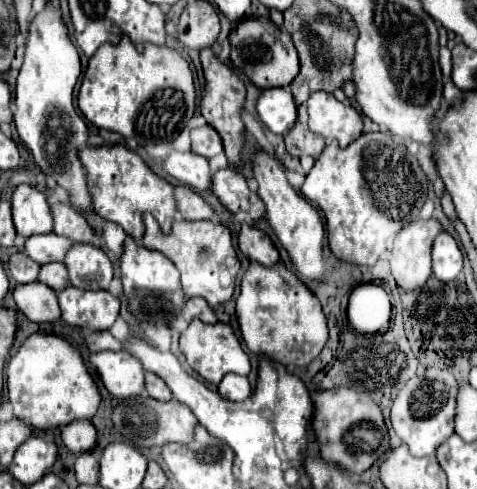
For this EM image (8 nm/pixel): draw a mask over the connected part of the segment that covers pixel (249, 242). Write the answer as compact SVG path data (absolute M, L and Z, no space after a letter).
M242 224L242 230L238 234L238 248L244 256L264 266L274 266L280 260L278 250L272 244L270 236L250 224Z

